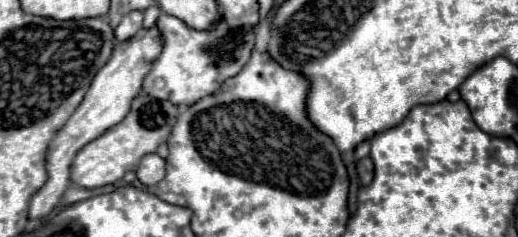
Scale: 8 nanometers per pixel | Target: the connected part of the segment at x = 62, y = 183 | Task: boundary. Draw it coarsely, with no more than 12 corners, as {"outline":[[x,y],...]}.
{"outline":[[156,28],[114,46],[50,142],[28,218],[70,186],[76,152],[124,120],[162,50]]}

